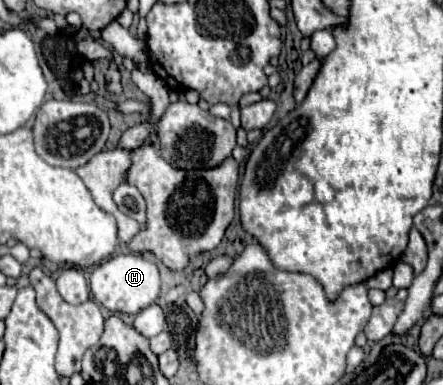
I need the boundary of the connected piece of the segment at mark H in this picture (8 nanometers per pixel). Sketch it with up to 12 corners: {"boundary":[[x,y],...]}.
{"boundary":[[113,256],[89,276],[107,310],[137,314],[159,296],[155,262]]}

